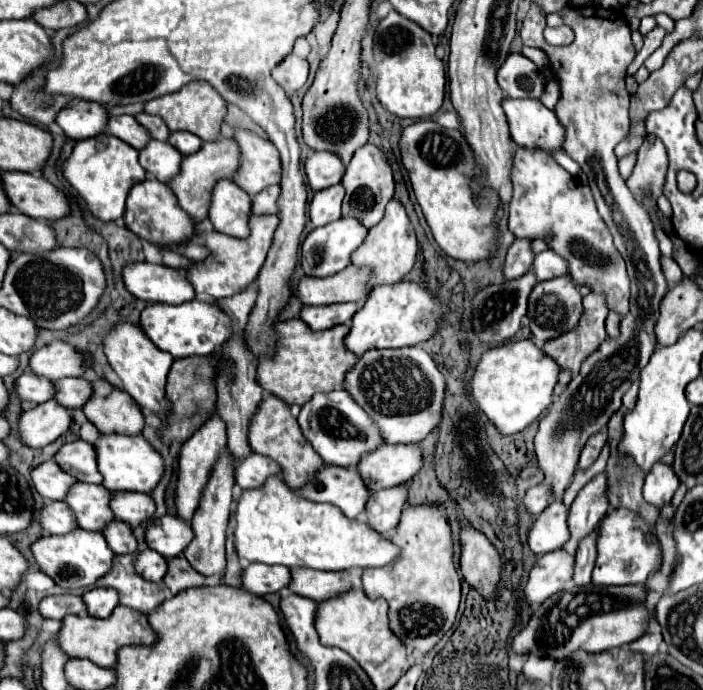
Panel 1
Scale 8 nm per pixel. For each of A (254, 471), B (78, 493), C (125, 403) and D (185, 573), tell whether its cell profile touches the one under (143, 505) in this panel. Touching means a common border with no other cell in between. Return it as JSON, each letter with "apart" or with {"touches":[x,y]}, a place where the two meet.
{"A":"apart","B":{"touches":[110,506]},"C":"apart","D":"apart"}

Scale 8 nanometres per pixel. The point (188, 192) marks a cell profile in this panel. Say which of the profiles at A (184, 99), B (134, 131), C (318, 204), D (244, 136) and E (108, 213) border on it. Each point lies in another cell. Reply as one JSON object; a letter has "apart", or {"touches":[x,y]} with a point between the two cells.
{"A":{"touches":[212,140]},"B":"apart","C":"apart","D":{"touches":[241,154]},"E":"apart"}

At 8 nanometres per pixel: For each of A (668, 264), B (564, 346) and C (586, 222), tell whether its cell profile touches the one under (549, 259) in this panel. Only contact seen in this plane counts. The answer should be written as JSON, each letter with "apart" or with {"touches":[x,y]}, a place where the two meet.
{"A":"apart","B":"apart","C":{"touches":[563,257]}}

